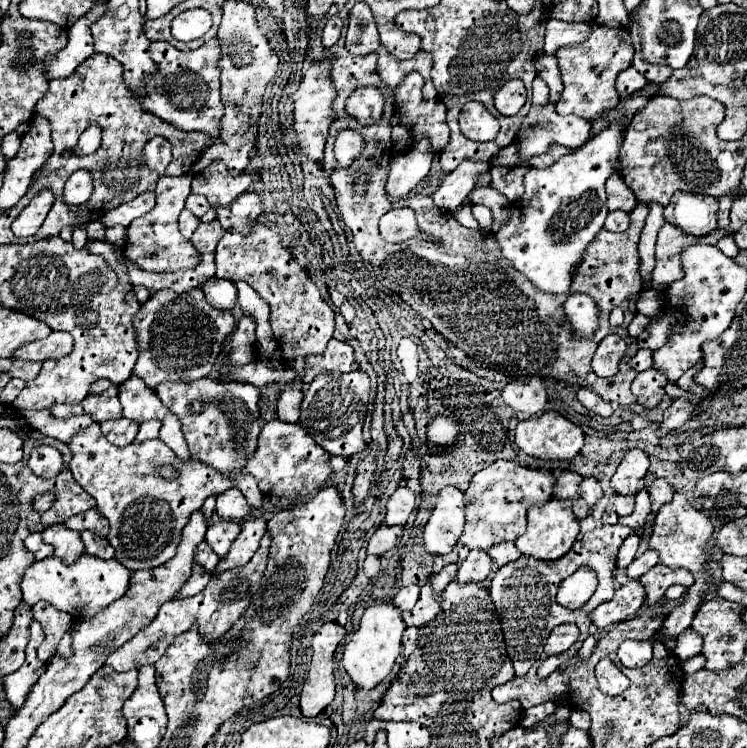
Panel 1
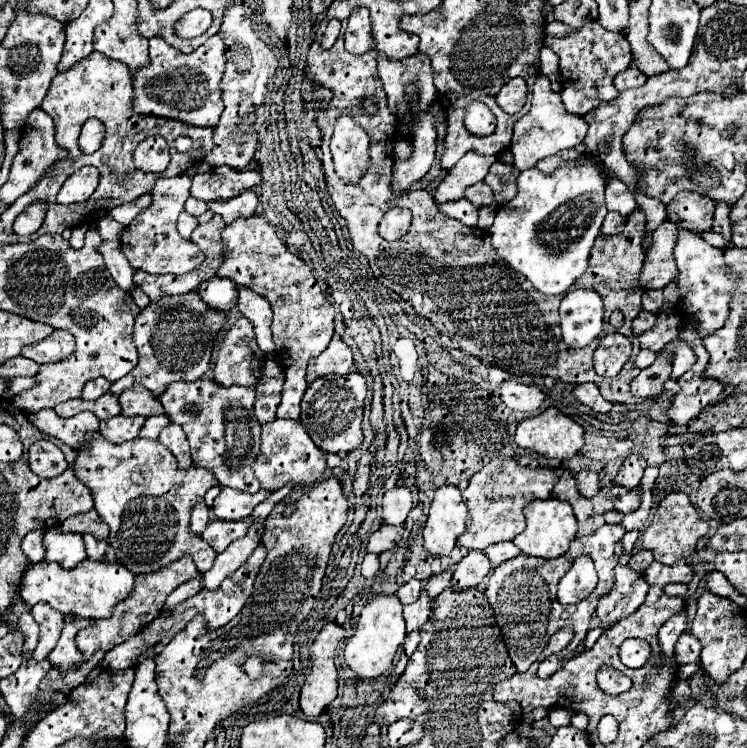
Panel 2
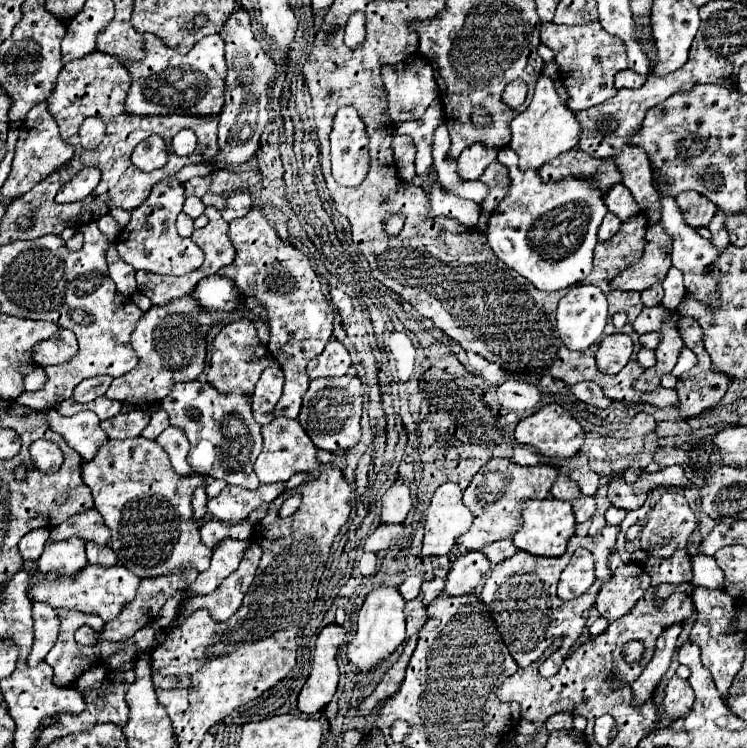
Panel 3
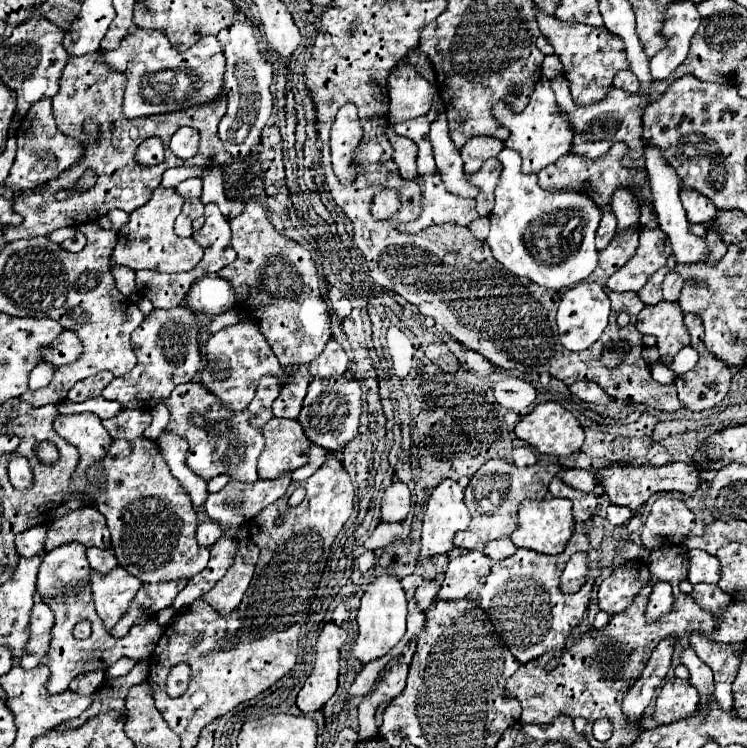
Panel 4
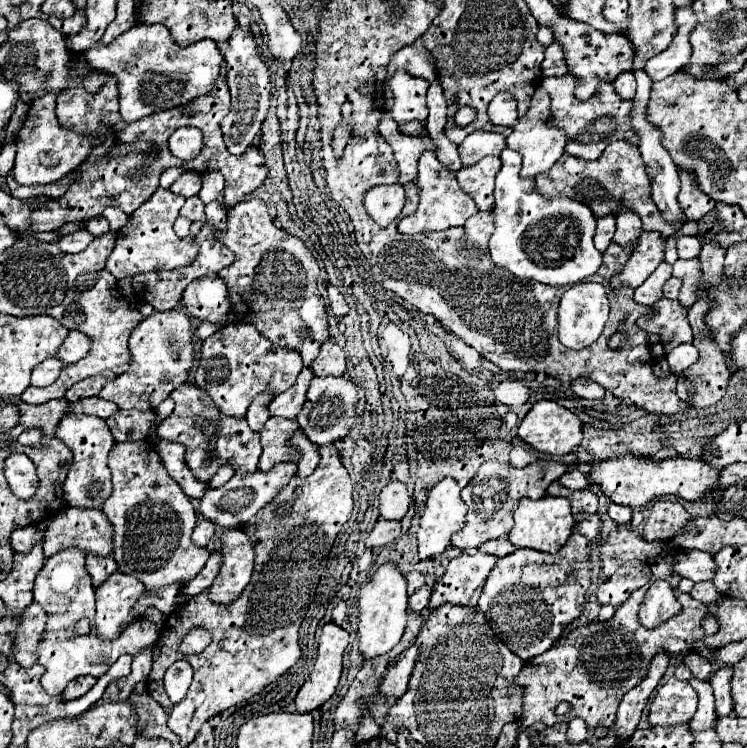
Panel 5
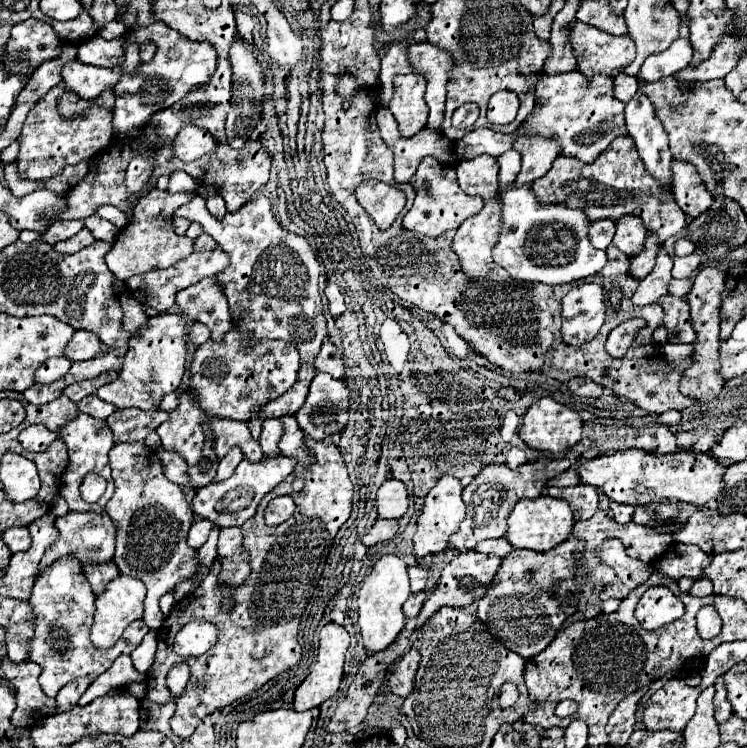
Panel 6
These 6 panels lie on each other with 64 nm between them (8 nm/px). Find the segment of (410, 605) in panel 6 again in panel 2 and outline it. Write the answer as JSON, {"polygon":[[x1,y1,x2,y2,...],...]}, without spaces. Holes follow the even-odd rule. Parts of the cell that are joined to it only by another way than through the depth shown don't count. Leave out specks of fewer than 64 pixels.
{"polygon":[[444,570,444,572,436,574,436,576,432,576,432,578,426,582,424,588,428,590,428,596,430,596,430,598,436,598,442,590,448,588,450,580,452,580,452,570]]}

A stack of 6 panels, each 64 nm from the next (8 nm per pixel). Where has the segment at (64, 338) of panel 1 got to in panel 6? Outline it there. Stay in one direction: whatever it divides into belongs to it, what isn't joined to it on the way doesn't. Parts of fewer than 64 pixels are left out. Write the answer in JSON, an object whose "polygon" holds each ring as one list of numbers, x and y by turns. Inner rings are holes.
{"polygon":[[76,330,72,340,68,342,68,346,64,350,66,358,70,358,74,362,90,360,98,352,100,352,100,340,96,340,96,336,92,332,86,332,86,330]]}

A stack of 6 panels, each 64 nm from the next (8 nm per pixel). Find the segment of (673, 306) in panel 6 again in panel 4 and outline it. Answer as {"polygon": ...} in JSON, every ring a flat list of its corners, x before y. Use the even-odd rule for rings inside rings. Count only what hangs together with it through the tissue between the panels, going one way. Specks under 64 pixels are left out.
{"polygon":[[658,302,656,306,644,306,638,314,636,328,642,334,652,334,657,338,659,361,670,368,674,356,690,344,688,330,684,330,684,312,676,302]]}

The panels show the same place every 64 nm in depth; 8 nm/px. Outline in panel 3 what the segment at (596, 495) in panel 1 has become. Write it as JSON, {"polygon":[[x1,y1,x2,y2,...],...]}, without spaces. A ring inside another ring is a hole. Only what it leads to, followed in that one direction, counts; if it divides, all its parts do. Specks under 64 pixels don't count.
{"polygon":[[578,468,574,472,568,474,574,482,578,482,578,488,586,494,586,496,594,496,598,490,598,474,588,470,588,468]]}

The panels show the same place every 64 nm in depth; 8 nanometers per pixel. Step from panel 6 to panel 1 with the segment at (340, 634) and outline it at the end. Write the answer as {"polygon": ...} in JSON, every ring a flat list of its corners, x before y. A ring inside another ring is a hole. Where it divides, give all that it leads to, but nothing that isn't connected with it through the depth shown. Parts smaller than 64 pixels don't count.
{"polygon":[[336,622,324,624,314,634,310,672,300,694,302,716,314,718,334,700,334,692,336,692,334,674,332,674,334,650,344,638,346,638,346,630]]}

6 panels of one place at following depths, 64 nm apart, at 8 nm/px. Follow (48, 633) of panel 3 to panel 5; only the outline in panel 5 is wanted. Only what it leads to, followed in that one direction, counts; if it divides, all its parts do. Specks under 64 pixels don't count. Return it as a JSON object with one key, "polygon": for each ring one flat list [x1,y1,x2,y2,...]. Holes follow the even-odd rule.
{"polygon":[[36,602,30,604,28,610,20,616,20,630,14,646,14,658,20,666,30,668,36,664,36,652,38,652,38,644,42,642,46,620,48,616,44,608,38,606]]}

